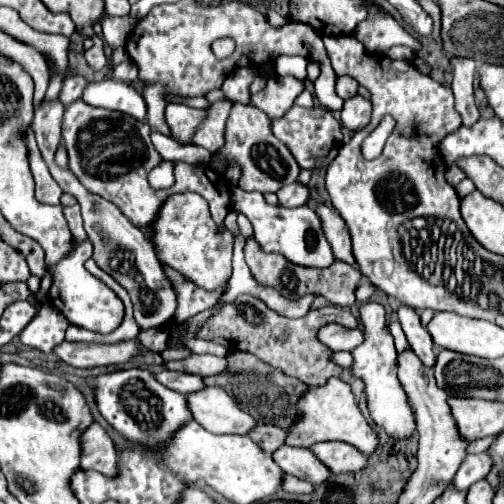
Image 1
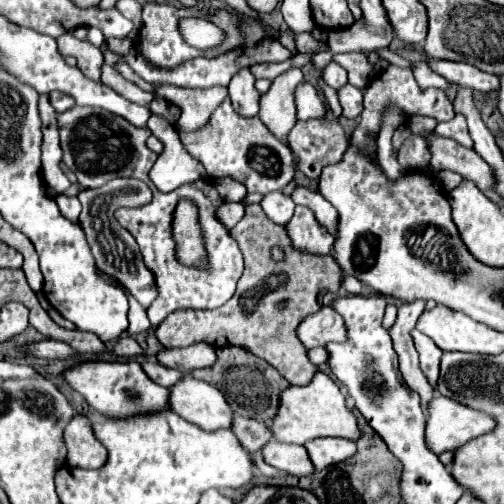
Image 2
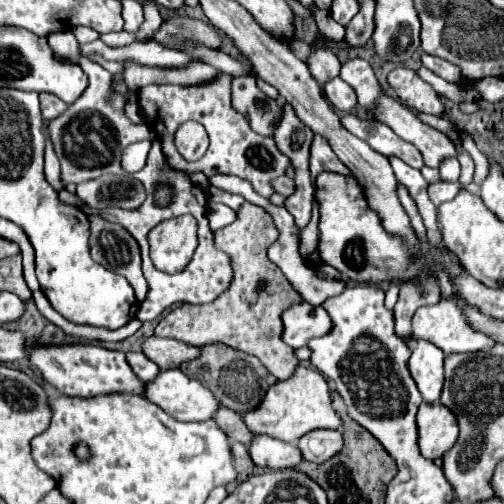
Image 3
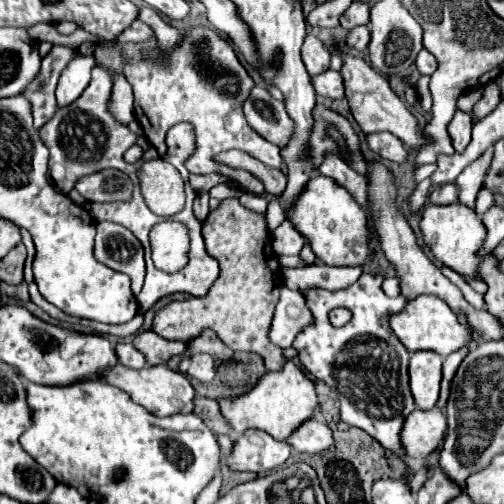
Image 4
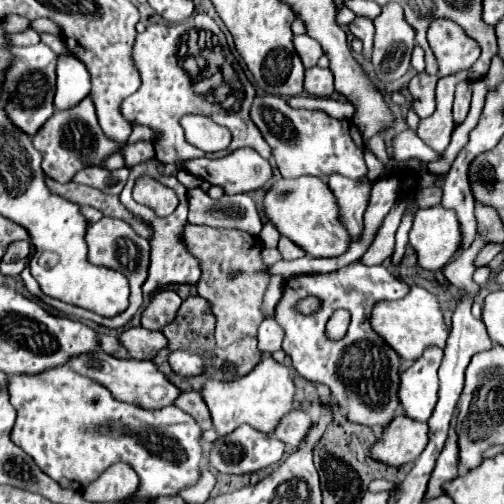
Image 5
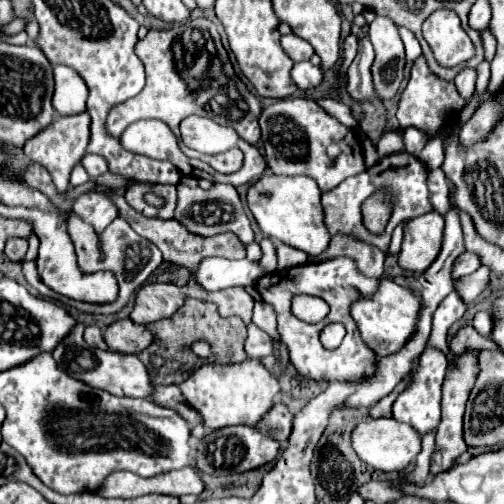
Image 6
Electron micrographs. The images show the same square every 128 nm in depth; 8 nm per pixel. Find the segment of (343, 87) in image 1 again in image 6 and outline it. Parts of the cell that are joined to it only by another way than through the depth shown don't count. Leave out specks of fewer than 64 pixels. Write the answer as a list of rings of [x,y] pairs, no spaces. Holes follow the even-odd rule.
[[[296,34],[282,36],[282,38],[280,38],[280,46],[282,46],[282,50],[284,50],[294,62],[308,60],[308,58],[314,54],[312,46],[310,46],[306,40],[302,40],[300,36],[296,36]]]

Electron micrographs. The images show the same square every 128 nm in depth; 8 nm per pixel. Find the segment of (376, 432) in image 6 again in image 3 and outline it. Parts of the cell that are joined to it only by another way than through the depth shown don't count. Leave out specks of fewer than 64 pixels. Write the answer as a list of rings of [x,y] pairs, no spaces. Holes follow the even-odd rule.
[[[422,404],[416,414],[418,448],[424,458],[440,458],[452,448],[458,436],[456,416],[442,404]]]

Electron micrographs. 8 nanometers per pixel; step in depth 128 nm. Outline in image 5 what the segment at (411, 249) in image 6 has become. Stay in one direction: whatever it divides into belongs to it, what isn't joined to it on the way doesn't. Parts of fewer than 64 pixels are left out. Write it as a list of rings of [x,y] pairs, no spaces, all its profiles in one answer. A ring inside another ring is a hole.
[[[442,206],[424,208],[416,212],[408,238],[418,256],[418,266],[436,270],[448,264],[456,246],[460,246],[460,224],[456,214]]]

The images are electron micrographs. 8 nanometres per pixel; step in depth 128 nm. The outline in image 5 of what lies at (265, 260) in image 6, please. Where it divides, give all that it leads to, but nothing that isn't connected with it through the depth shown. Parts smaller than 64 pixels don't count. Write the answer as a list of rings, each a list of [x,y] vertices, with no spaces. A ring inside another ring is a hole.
[[[264,224],[264,228],[262,228],[262,232],[260,232],[260,240],[262,240],[262,244],[266,246],[266,248],[276,248],[278,246],[278,240],[280,240],[280,234],[272,228],[272,224]]]

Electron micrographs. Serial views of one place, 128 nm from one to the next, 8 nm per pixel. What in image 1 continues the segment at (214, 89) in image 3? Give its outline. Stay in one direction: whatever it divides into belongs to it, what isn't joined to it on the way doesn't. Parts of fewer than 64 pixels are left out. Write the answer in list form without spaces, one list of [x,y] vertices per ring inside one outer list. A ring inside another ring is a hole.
[[[244,104],[232,106],[226,122],[226,130],[224,130],[224,146],[214,154],[210,168],[216,168],[216,166],[228,168],[230,164],[238,164],[242,170],[242,176],[238,180],[238,186],[242,190],[276,192],[278,188],[296,182],[300,174],[300,166],[296,164],[288,146],[284,146],[284,142],[280,142],[274,136],[268,116],[256,106],[244,106]]]

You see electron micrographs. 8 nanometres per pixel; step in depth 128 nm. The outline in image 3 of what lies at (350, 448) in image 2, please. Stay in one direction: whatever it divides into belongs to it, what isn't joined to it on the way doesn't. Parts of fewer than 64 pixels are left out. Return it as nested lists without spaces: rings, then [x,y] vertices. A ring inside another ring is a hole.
[[[312,430],[298,440],[298,448],[302,458],[308,462],[322,464],[332,458],[342,448],[342,432],[340,430]]]

